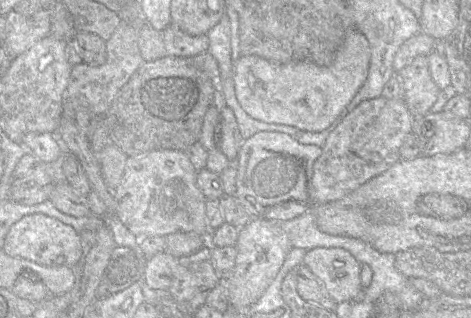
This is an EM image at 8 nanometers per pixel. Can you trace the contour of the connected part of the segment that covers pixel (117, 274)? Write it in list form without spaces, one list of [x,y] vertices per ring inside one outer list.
[[[116,246],[102,274],[96,298],[106,298],[138,282],[144,276],[147,260],[139,246]]]

